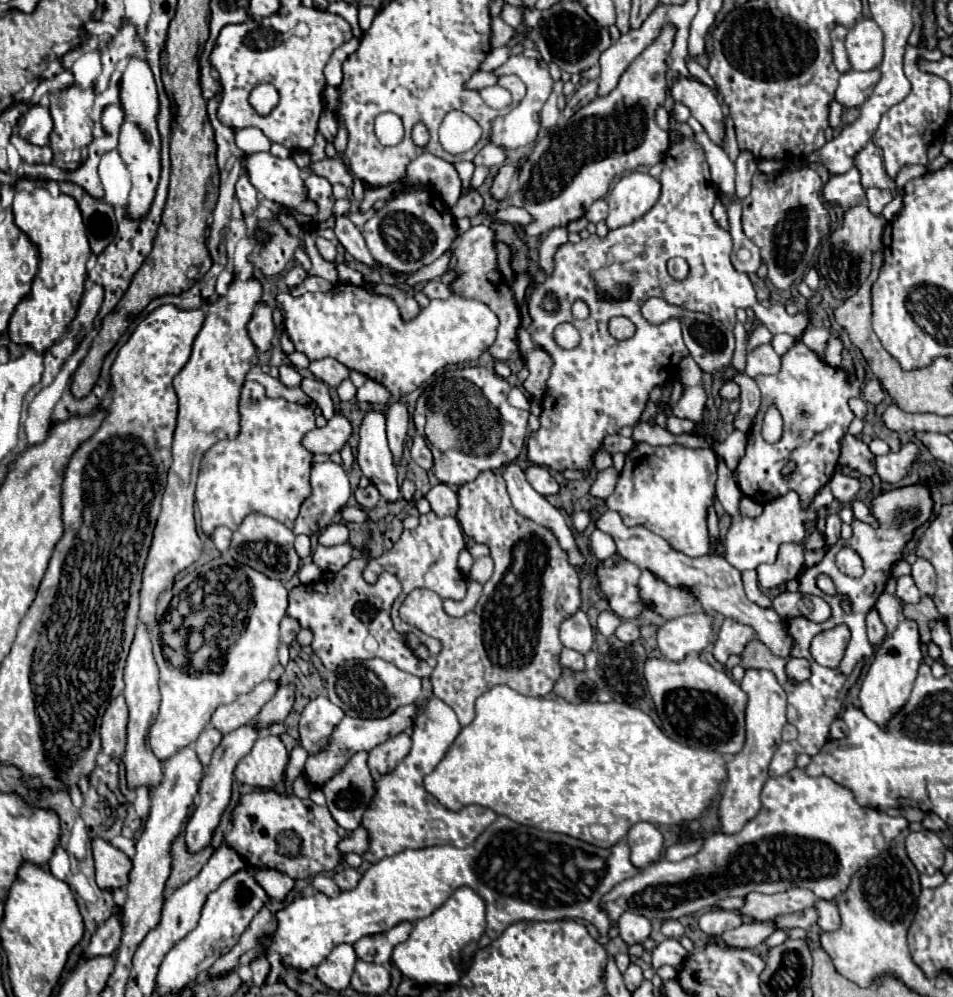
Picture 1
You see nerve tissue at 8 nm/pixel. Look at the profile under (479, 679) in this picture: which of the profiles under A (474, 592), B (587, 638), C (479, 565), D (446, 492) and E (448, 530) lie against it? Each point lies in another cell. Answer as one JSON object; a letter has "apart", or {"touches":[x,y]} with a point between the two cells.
{"A":{"touches":[464,615]},"B":{"touches":[561,624]},"C":{"touches":[491,557]},"D":{"touches":[457,501]},"E":{"touches":[405,598]}}

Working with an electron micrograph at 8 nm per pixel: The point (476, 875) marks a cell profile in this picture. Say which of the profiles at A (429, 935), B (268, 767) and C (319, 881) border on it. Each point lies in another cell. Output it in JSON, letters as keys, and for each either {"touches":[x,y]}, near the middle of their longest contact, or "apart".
{"A":{"touches":[451,895]},"B":"apart","C":{"touches":[328,895]}}

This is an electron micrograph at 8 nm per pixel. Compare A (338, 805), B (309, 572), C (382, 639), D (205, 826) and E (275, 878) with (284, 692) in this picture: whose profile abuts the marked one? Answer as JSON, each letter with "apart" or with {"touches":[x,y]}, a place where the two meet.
{"A":"apart","B":"apart","C":"apart","D":{"touches":[257,726]},"E":"apart"}

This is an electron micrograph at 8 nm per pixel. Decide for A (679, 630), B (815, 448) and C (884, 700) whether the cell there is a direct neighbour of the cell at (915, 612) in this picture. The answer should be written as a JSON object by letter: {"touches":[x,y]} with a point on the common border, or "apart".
{"A":"apart","B":"apart","C":{"touches":[917,625]}}

